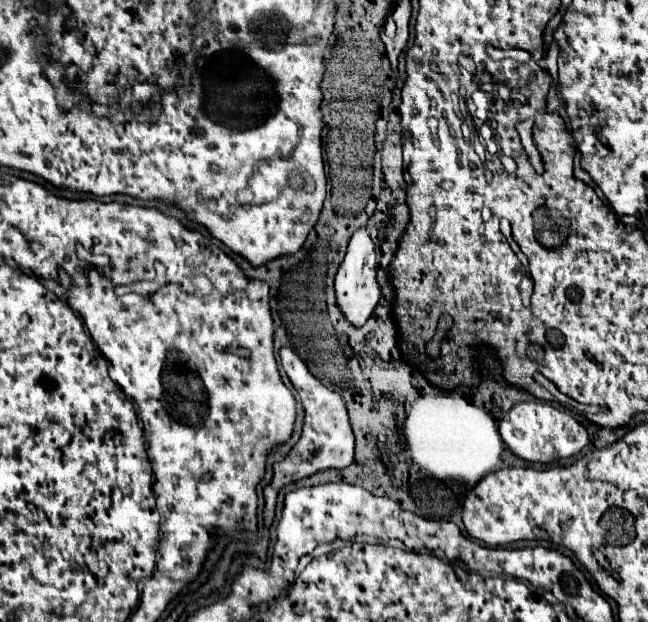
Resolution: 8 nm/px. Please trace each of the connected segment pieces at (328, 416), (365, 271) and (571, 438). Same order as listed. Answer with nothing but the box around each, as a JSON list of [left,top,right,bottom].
[[273,347,355,485],[335,229,381,327],[499,401,589,463]]

